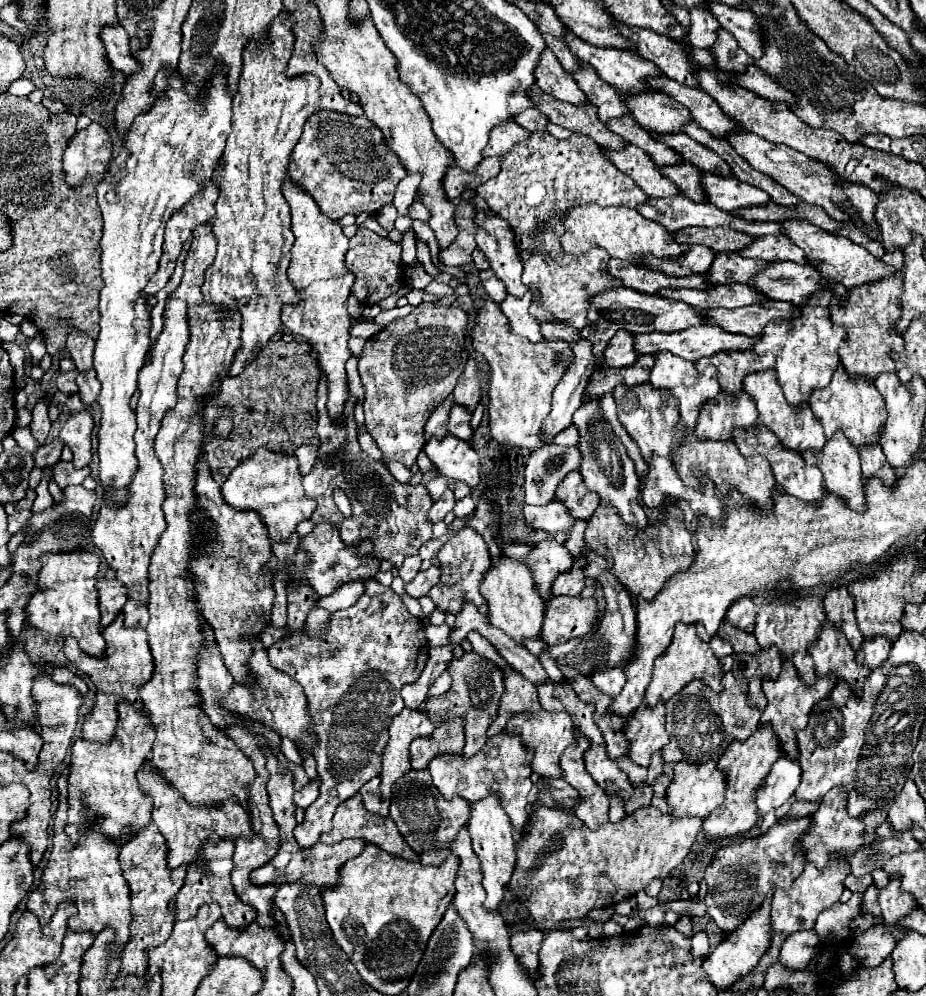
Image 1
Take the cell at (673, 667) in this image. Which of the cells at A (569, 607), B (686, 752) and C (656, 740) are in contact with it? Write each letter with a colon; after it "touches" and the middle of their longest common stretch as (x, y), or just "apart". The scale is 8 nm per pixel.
A: apart
B: touches (704, 683)
C: touches (656, 704)

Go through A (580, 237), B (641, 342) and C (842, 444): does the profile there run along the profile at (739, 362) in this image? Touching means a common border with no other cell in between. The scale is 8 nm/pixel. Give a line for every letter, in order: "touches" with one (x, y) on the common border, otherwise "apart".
A: apart
B: touches (727, 349)
C: apart

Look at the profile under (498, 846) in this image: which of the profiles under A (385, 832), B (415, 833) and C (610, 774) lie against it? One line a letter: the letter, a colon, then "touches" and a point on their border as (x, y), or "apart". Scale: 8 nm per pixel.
A: apart
B: touches (470, 813)
C: apart

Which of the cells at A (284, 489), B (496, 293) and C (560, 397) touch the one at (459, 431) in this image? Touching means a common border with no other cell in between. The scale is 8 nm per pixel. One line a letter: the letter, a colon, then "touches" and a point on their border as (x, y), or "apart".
A: apart
B: apart
C: apart

